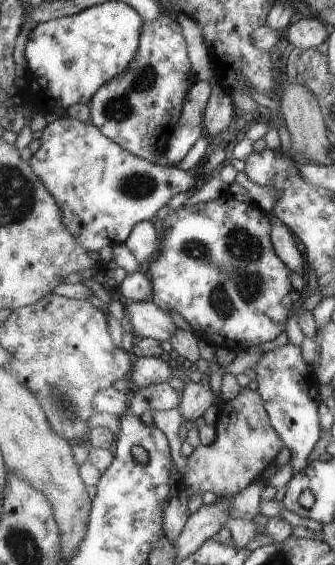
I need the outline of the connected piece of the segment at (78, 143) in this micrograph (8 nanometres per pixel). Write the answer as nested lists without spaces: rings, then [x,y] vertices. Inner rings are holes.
[[[61,116],[52,123],[46,123],[42,130],[42,141],[38,151],[30,158],[30,164],[37,178],[47,186],[63,212],[63,222],[87,252],[101,250],[106,246],[123,243],[139,221],[147,220],[166,206],[176,194],[194,191],[201,182],[197,170],[181,170],[156,163],[150,163],[123,150],[118,142],[104,135],[92,122],[81,122],[69,116]]]

